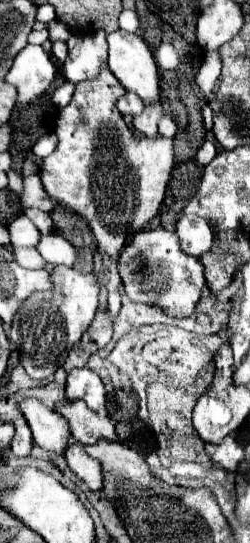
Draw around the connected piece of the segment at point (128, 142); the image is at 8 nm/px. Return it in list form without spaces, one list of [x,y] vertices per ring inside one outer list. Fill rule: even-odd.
[[[105,62],[97,78],[75,84],[71,102],[57,118],[59,144],[43,160],[41,180],[37,174],[23,178],[21,192],[23,208],[51,212],[57,202],[81,214],[89,222],[97,246],[109,256],[117,256],[127,244],[127,236],[137,234],[157,216],[173,170],[173,140],[165,136],[135,136],[115,108],[117,98],[123,94],[125,88],[117,82],[115,74],[109,72]],[[109,176],[113,180],[107,180]]]

